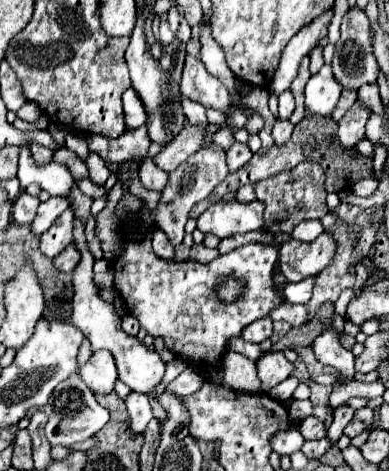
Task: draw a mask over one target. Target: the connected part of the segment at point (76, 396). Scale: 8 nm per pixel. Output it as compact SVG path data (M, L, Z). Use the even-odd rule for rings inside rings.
M75 373L65 381L61 381L61 385L51 395L51 401L47 403L47 407L41 407L41 409L49 415L45 435L51 445L69 447L73 443L85 441L87 437L93 437L109 421L109 411L97 403L91 389L87 389L87 385Z

